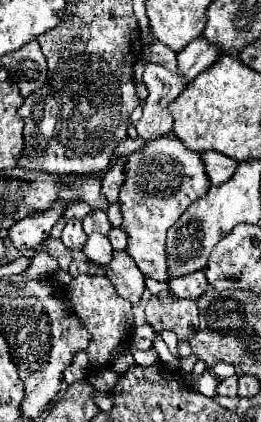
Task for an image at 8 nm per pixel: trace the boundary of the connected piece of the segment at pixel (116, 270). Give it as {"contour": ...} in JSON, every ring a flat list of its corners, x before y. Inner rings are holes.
{"contour":[[114,251,110,265,104,265,106,277,118,289,118,293,130,303,138,303,144,293,144,275,134,265,134,259,126,251]]}

